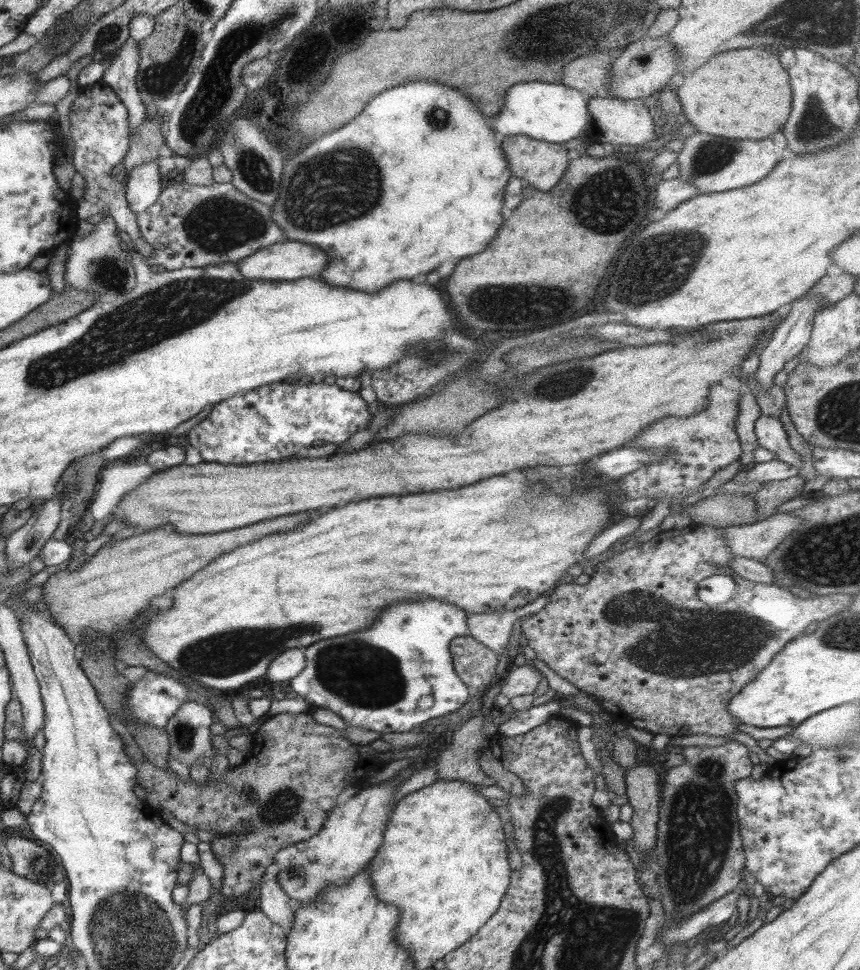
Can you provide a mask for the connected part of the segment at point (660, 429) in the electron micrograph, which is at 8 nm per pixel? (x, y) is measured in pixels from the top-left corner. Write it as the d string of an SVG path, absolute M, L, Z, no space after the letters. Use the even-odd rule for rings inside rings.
M720 382L715 383L709 386L707 405L703 410L687 417L665 417L647 425L641 434L626 446L632 445L639 450L653 450L659 459L618 478L616 493L627 500L648 496L656 503L669 498L675 498L673 503L677 503L683 498L679 494L691 488L699 488L717 470L725 468L733 460L738 460L741 446L735 433L735 418L739 399L737 390L731 391Z

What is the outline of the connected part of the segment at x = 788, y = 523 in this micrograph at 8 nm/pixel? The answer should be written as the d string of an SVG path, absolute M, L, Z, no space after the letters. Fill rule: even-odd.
M775 512L753 524L722 528L721 534L735 557L761 562L761 559L767 558L767 553L771 553L787 537L787 533L795 532L801 521L801 518L791 516L789 512Z

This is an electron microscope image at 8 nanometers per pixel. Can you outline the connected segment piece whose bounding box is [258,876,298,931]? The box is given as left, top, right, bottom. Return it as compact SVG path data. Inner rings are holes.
M267 878L259 885L259 909L271 922L283 928L284 931L291 928L293 922L293 912L297 910L297 905L291 901L277 884L277 878Z

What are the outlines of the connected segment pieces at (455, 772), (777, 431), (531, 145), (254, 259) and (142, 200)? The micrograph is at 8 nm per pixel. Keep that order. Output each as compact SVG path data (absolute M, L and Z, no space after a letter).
M475 716L466 721L459 729L453 731L451 735L451 743L445 747L445 750L439 752L439 756L435 758L434 772L439 781L462 781L471 785L481 785L483 787L492 786L494 781L488 778L479 768L475 751L481 742L486 741L485 716Z
M760 414L754 422L754 434L758 446L767 449L769 453L773 453L775 459L797 469L801 467L801 457L789 447L785 430L777 417Z
M521 134L507 135L502 140L502 150L505 160L509 164L511 175L521 178L527 185L533 186L535 190L547 192L560 182L565 172L568 161L571 157L563 144L553 144L545 141L538 141L529 136Z
M277 242L271 246L265 246L256 250L253 254L236 263L238 275L248 280L275 280L293 281L307 277L319 276L326 269L329 262L327 254L323 254L319 248L303 242Z
M157 159L143 161L131 167L125 188L125 201L133 214L143 212L157 200L162 191L161 177Z

